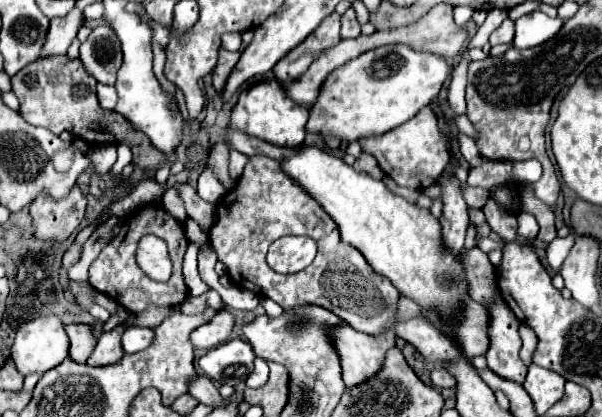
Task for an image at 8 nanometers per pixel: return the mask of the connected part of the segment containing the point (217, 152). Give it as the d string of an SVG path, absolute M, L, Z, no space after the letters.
M215 143L215 145L213 145L207 165L213 167L217 179L223 183L223 187L225 187L227 191L235 187L235 181L233 181L233 179L229 177L229 173L227 173L227 165L229 165L229 147L227 147L225 143Z

